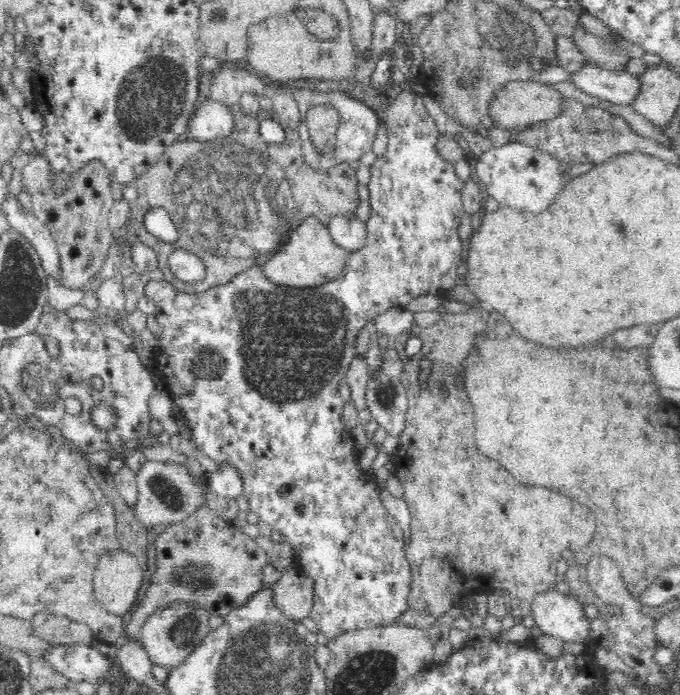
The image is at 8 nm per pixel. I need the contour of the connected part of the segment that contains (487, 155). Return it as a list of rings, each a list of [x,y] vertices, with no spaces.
[[[518,143],[492,147],[481,156],[472,158],[472,168],[476,170],[478,184],[488,192],[489,197],[497,200],[500,205],[534,213],[546,209],[556,196],[557,189],[570,177],[569,174],[560,172],[565,167],[554,159],[548,159],[544,152],[536,152],[535,148]]]

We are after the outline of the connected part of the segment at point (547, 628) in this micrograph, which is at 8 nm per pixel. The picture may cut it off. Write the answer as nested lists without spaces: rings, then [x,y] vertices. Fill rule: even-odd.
[[[554,588],[537,594],[529,606],[528,613],[534,617],[534,622],[542,630],[542,634],[556,636],[566,643],[583,642],[588,637],[591,623],[583,606],[584,604],[576,600],[571,593],[561,593]]]

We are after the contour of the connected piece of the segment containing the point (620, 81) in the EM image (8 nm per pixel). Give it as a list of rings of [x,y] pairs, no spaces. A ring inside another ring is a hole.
[[[585,59],[582,66],[572,70],[572,79],[582,92],[603,98],[614,104],[630,104],[638,94],[639,78],[628,71],[603,70]]]

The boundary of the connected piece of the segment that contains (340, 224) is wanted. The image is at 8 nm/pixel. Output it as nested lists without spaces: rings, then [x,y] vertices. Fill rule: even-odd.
[[[336,215],[330,219],[328,226],[331,237],[346,251],[356,251],[365,245],[367,224],[356,215]]]

